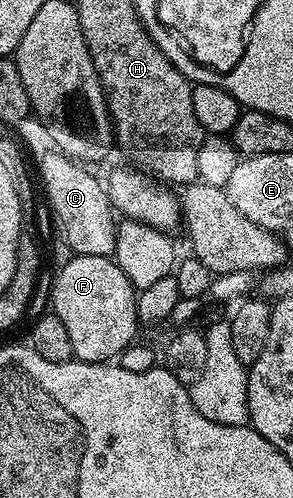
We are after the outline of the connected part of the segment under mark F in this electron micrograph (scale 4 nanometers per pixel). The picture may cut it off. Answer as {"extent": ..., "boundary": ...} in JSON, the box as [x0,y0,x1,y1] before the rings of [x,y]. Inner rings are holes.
{"extent":[52,255,138,363],"boundary":[[[73,255],[61,267],[53,283],[52,314],[63,321],[71,336],[73,359],[82,363],[107,363],[116,360],[138,337],[137,291],[127,281],[123,269],[107,255]]]}

